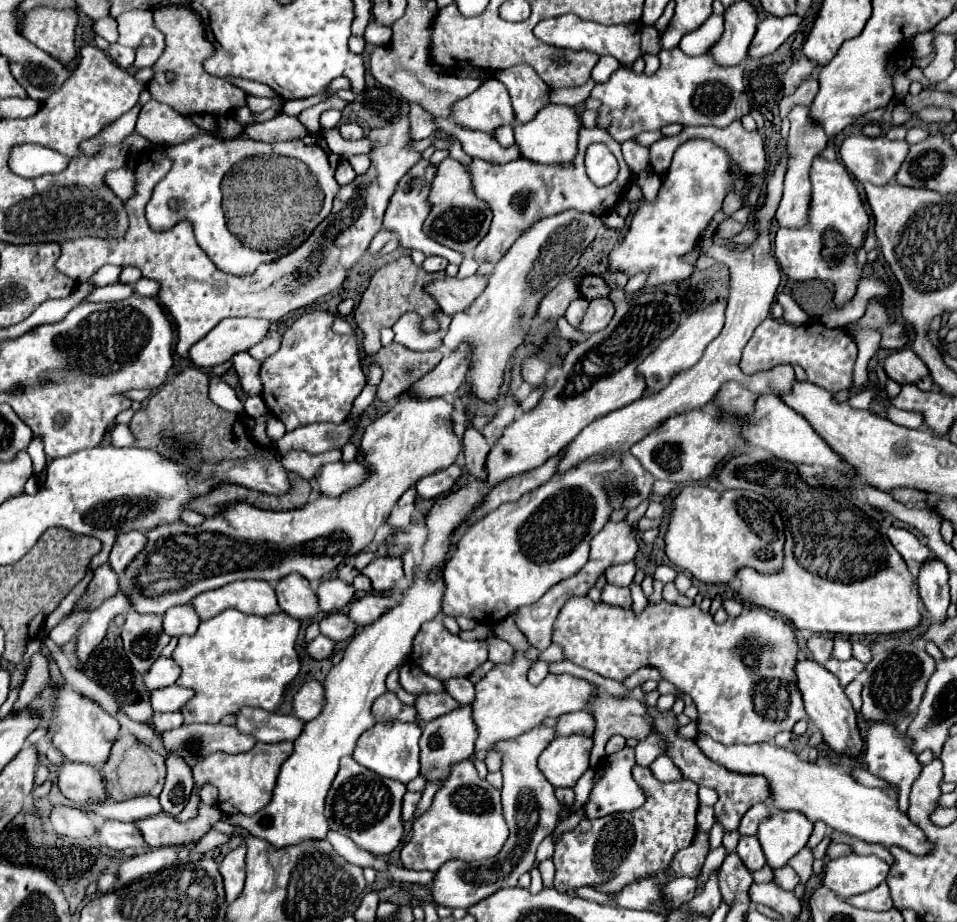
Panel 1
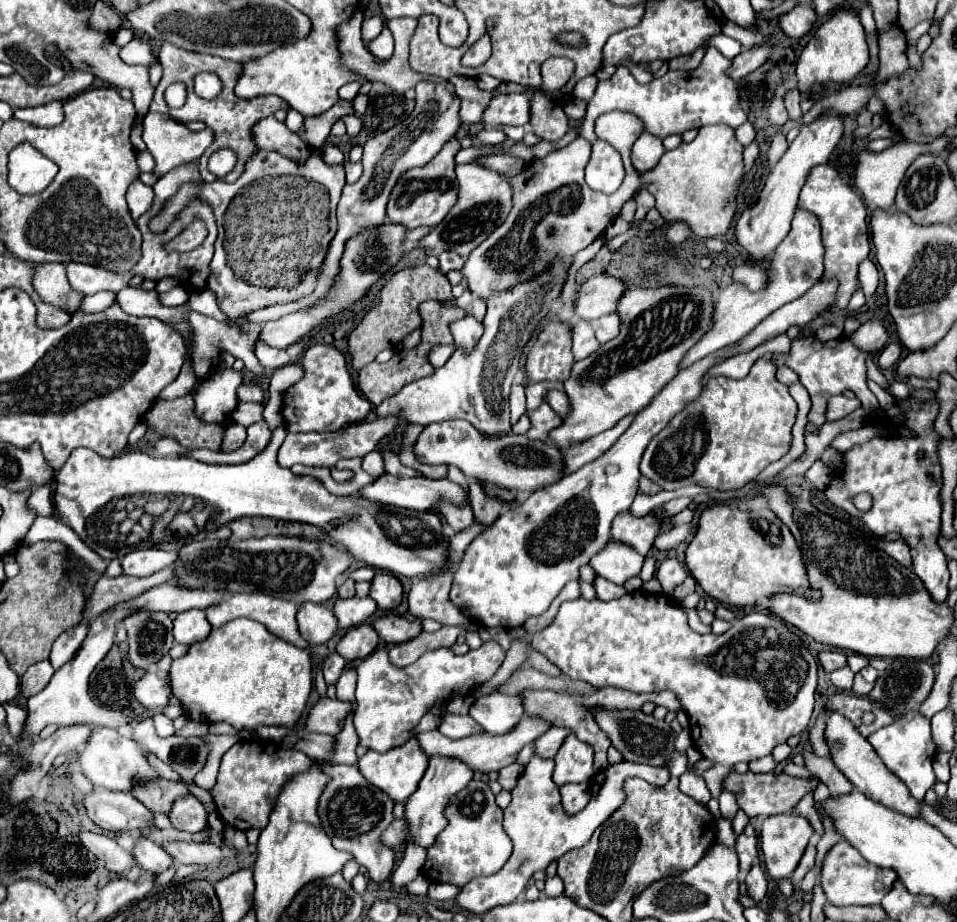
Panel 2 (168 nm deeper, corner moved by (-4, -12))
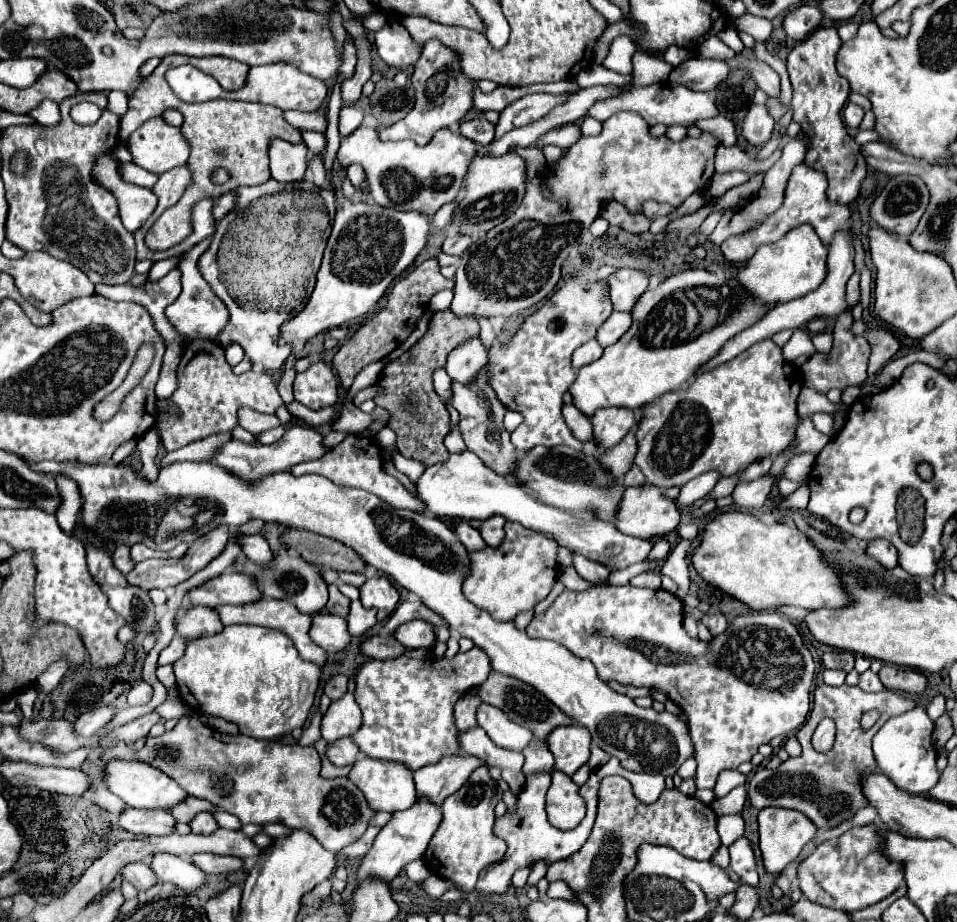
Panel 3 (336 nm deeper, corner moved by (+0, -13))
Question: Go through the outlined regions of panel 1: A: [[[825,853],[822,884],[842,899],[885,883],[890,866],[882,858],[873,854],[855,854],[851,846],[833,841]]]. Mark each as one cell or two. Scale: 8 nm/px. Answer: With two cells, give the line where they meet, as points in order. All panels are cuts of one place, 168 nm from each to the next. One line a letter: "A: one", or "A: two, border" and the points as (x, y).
A: two, border (852, 850), (845, 855), (826, 860)

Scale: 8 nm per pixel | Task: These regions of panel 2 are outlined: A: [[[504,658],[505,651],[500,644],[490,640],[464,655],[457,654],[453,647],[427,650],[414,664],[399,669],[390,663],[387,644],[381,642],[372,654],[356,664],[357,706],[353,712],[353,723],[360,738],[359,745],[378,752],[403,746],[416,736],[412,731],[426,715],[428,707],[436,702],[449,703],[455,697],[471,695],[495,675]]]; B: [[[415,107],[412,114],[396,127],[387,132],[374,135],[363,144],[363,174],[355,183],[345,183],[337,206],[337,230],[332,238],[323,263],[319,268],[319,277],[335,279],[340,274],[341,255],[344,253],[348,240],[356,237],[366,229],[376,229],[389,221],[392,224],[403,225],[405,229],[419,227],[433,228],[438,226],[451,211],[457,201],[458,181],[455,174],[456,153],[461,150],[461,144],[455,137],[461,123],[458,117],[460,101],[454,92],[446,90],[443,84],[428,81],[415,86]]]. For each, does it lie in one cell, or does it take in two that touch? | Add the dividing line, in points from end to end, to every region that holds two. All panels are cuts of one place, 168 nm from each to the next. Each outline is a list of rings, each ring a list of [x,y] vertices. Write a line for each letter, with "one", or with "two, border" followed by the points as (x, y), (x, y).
A: one
B: two, border (454, 137), (426, 163), (409, 168), (396, 181), (385, 208), (387, 220)

